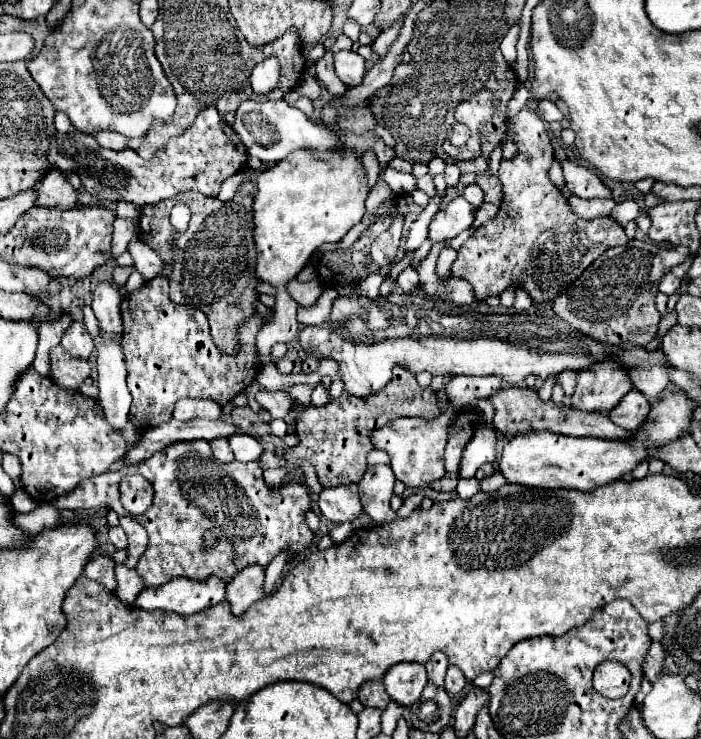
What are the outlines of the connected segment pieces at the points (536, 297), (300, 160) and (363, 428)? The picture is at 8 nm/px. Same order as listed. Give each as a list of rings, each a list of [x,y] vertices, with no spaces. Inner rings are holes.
[[[524,107],[510,117],[510,129],[518,151],[510,161],[500,163],[498,179],[504,191],[500,211],[458,249],[452,275],[466,279],[474,287],[478,301],[518,285],[536,305],[544,305],[570,287],[606,249],[626,245],[628,237],[610,217],[586,221],[572,213],[566,197],[548,179],[554,151],[548,129],[534,109]]]
[[[346,149],[346,153],[318,153],[318,151],[292,151],[288,159],[264,169],[258,175],[258,191],[254,195],[254,245],[256,245],[256,277],[264,283],[270,283],[276,289],[274,319],[264,325],[258,333],[258,357],[262,363],[268,363],[270,347],[274,343],[290,343],[298,333],[296,321],[296,303],[290,299],[286,285],[296,279],[296,275],[304,269],[312,253],[322,247],[326,241],[340,241],[356,223],[360,223],[366,213],[364,201],[368,197],[366,175],[360,157]]]
[[[396,367],[394,377],[386,389],[370,395],[368,399],[358,399],[344,393],[338,399],[330,399],[324,407],[310,405],[306,409],[296,409],[296,433],[300,443],[298,447],[288,449],[284,459],[290,463],[310,461],[322,487],[360,483],[360,477],[366,471],[366,455],[372,451],[370,433],[376,427],[382,427],[398,417],[436,419],[438,415],[438,395],[432,393],[430,387],[422,389],[410,371]]]

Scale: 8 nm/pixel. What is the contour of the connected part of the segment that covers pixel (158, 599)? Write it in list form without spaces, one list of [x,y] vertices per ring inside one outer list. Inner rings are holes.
[[[210,577],[206,583],[172,579],[164,587],[146,587],[134,605],[144,611],[168,611],[186,617],[220,603],[224,599],[224,587],[226,583],[218,577]]]

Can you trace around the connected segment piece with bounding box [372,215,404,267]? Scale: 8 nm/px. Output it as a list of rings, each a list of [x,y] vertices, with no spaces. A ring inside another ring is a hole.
[[[392,215],[390,227],[372,243],[372,259],[380,267],[388,267],[390,261],[394,259],[402,237],[402,225],[404,225],[404,219],[400,215]]]

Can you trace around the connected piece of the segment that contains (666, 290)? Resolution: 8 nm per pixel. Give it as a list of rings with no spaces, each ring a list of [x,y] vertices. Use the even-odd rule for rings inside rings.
[[[674,273],[664,275],[660,281],[660,293],[664,293],[664,295],[674,295],[678,287],[680,287],[680,279]]]

